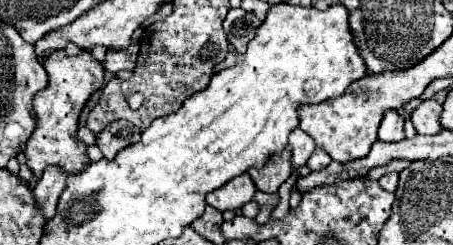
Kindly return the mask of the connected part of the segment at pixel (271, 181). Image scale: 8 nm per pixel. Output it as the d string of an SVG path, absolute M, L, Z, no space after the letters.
M286 146L280 154L272 154L272 158L268 158L268 162L262 168L250 168L248 170L248 174L254 180L258 190L274 194L280 188L280 184L292 174L288 154L290 154L290 150Z

